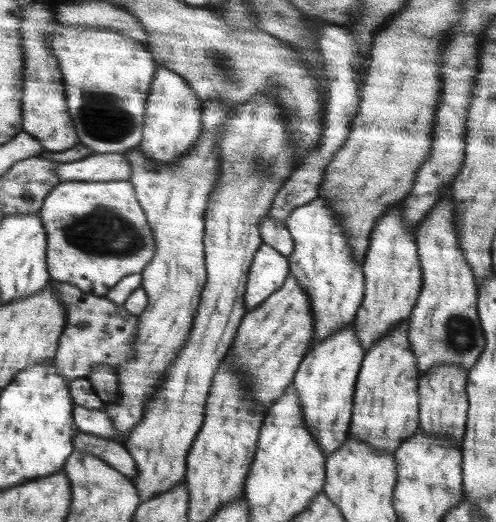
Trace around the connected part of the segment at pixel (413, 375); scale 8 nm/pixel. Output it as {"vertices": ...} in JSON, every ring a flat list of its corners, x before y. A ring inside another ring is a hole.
{"vertices":[[411,317,366,350,355,386,352,438,364,440,384,452,395,452,419,427,419,377,416,356,408,340,410,328]]}

